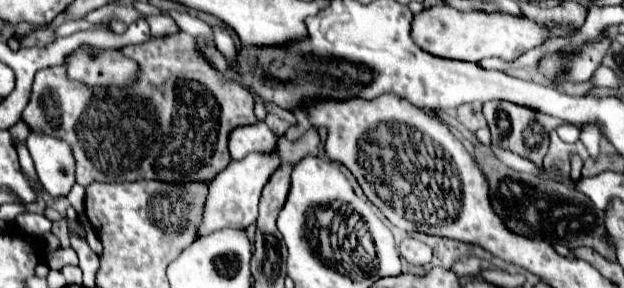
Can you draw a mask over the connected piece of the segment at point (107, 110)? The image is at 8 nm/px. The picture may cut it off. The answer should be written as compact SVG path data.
M179 31L169 37L151 37L145 43L121 47L119 51L133 59L139 67L137 85L129 85L125 89L93 89L85 83L69 79L63 65L41 69L35 75L31 97L21 113L21 119L31 129L41 129L55 137L63 137L71 145L77 159L79 185L89 185L93 181L137 181L141 179L141 173L143 179L157 179L167 183L213 179L231 163L227 135L239 125L255 123L257 117L253 113L253 97L235 83L221 83L215 71L197 57L193 45L193 37Z

